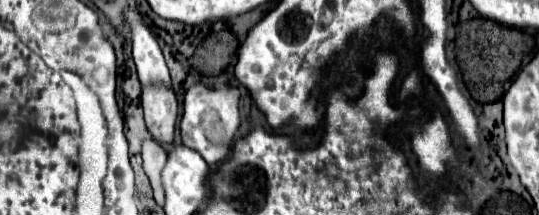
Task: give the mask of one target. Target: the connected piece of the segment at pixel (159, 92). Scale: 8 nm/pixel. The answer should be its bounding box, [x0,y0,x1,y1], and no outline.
[142,87,178,143]

